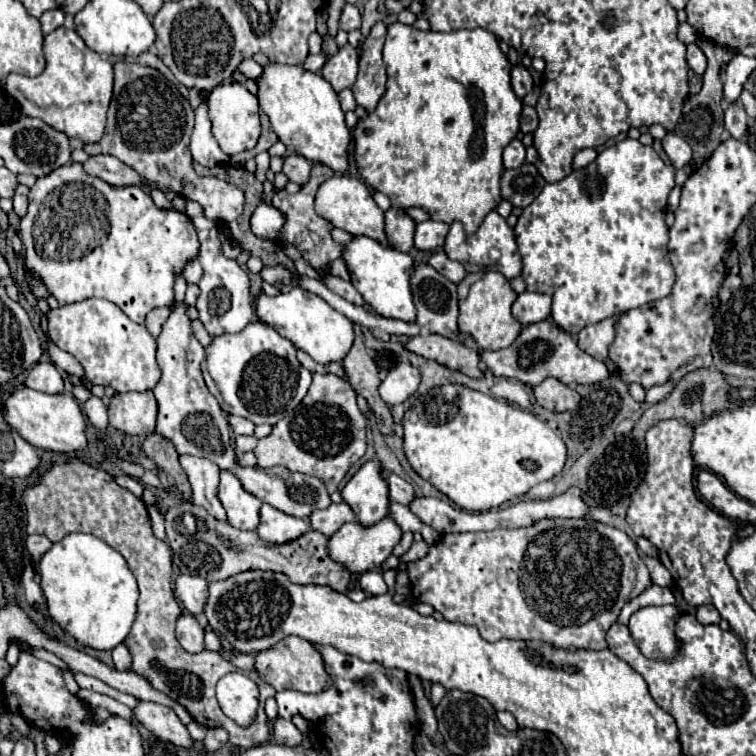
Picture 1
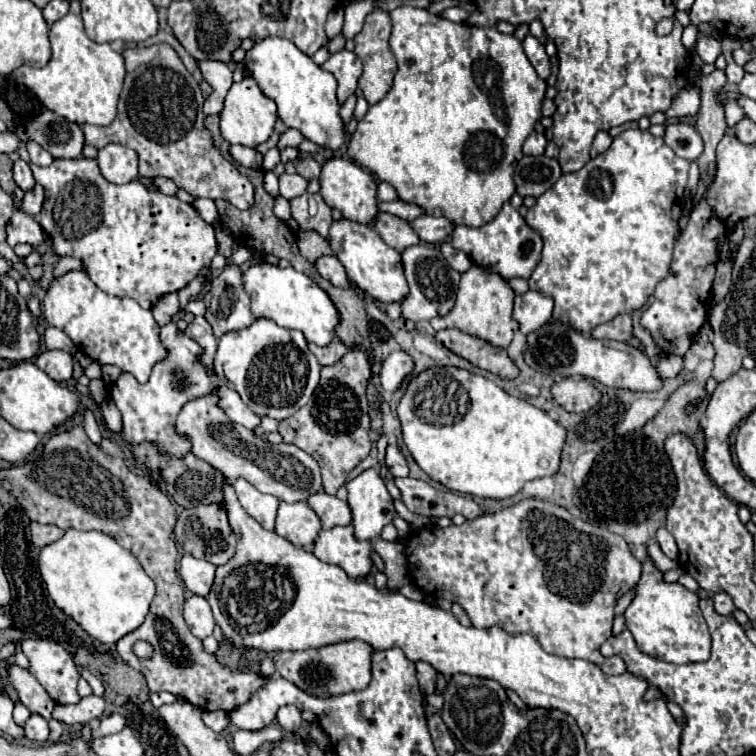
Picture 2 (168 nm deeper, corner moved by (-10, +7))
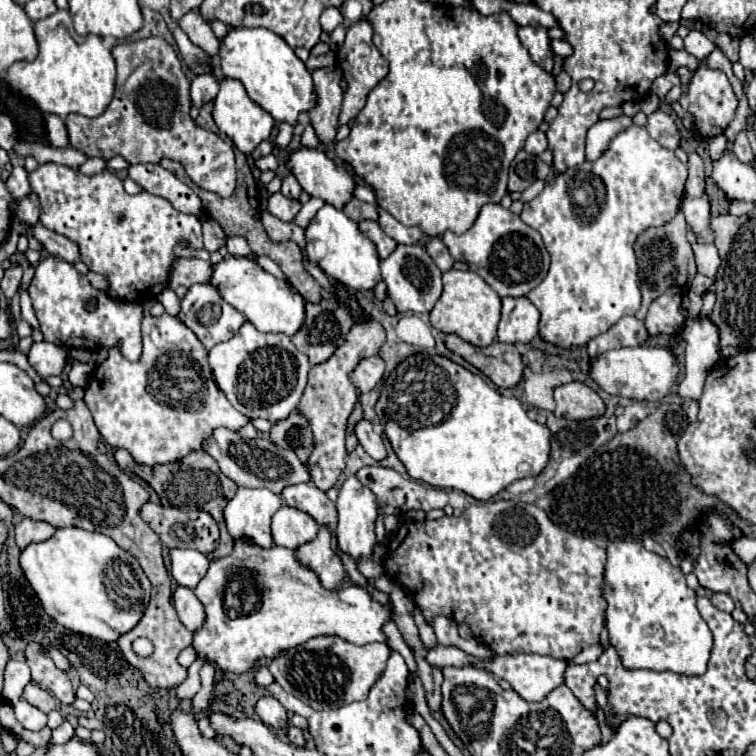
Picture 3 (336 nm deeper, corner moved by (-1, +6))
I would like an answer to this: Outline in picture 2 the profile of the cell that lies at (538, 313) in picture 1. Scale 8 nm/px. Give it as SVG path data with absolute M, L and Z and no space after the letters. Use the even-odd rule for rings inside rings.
M529 290L521 296L515 298L515 310L513 310L513 318L519 322L519 330L523 334L533 332L535 328L541 328L553 312L553 298L545 296L541 292Z

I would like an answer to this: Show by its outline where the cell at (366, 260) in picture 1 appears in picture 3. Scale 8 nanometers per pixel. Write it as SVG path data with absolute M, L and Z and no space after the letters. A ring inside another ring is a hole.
M326 203L314 215L314 219L304 231L306 231L306 257L320 269L324 269L326 275L338 279L340 283L356 291L370 291L382 279L380 257L374 249L374 243L364 233L360 233L358 225L352 219L348 219L342 213L342 209L336 209Z

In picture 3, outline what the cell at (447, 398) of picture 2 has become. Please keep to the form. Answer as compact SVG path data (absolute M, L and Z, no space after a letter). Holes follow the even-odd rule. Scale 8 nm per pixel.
M414 353L398 363L384 379L380 399L374 409L380 421L386 421L384 433L412 479L440 489L458 489L478 501L494 497L516 479L540 475L548 463L548 427L532 421L516 397L500 395L480 375L442 355Z

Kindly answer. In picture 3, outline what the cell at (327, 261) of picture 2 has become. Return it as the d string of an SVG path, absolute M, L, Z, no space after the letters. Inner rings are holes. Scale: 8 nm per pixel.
M264 213L262 215L262 225L268 233L268 237L276 243L284 243L288 239L296 241L300 245L300 249L304 251L304 245L306 245L306 239L304 239L304 229L298 227L296 223L288 223L288 221L282 221L270 213Z

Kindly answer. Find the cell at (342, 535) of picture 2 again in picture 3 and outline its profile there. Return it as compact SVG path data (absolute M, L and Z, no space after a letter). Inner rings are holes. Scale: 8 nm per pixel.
M322 527L314 541L308 541L296 549L296 559L304 567L312 569L324 589L336 589L344 579L344 567L340 557L330 547L330 529Z

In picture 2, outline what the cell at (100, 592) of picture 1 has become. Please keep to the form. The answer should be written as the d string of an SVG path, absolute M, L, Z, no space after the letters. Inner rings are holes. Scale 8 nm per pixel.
M67 530L63 538L47 544L39 554L39 572L47 586L49 596L67 616L71 616L89 636L101 640L103 644L115 644L125 634L139 628L149 612L149 604L155 596L155 584L145 574L139 560L119 546L111 536L97 530Z

